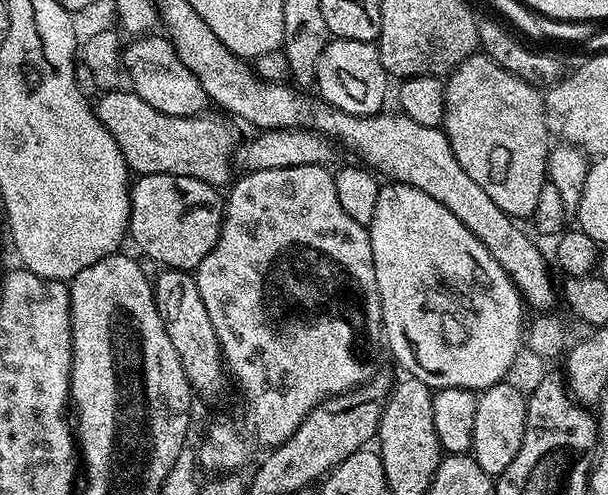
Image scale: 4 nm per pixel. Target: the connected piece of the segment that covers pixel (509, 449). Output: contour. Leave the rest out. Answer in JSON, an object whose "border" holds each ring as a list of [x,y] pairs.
{"border":[[[505,380],[494,384],[477,397],[478,412],[474,412],[474,440],[471,455],[478,460],[482,472],[499,476],[510,468],[510,460],[518,456],[522,448],[522,436],[526,432],[526,412],[528,399],[525,391],[511,386],[511,381]]]}

